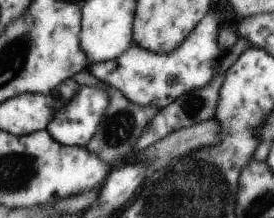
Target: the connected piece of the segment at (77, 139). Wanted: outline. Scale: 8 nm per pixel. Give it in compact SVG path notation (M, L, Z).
M81 84L69 103L51 117L45 130L60 145L84 147L96 133L108 103L103 89Z

